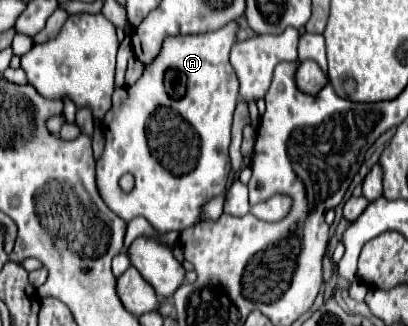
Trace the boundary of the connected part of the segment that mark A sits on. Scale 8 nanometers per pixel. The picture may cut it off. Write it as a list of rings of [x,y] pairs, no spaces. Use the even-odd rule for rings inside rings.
[[[229,22],[227,26],[223,26],[217,32],[207,32],[201,36],[171,36],[169,40],[165,40],[157,60],[149,66],[145,66],[143,76],[133,84],[133,86],[123,86],[121,90],[115,90],[113,96],[113,108],[105,114],[103,118],[103,134],[105,134],[105,150],[103,156],[97,160],[97,186],[101,188],[101,198],[105,200],[105,204],[109,204],[109,208],[121,216],[125,222],[133,220],[135,216],[143,216],[147,218],[153,228],[161,234],[165,232],[181,232],[193,224],[197,224],[201,220],[203,214],[203,206],[215,198],[221,196],[227,188],[229,182],[229,174],[231,174],[231,158],[229,158],[229,144],[231,144],[231,122],[233,122],[233,112],[237,106],[237,98],[239,98],[239,80],[237,74],[233,72],[233,68],[229,66],[229,52],[233,48],[233,44],[237,42],[237,32],[239,32],[239,24],[237,22]],[[123,174],[133,174],[135,176],[135,188],[131,192],[123,192],[119,188],[119,178]]]

